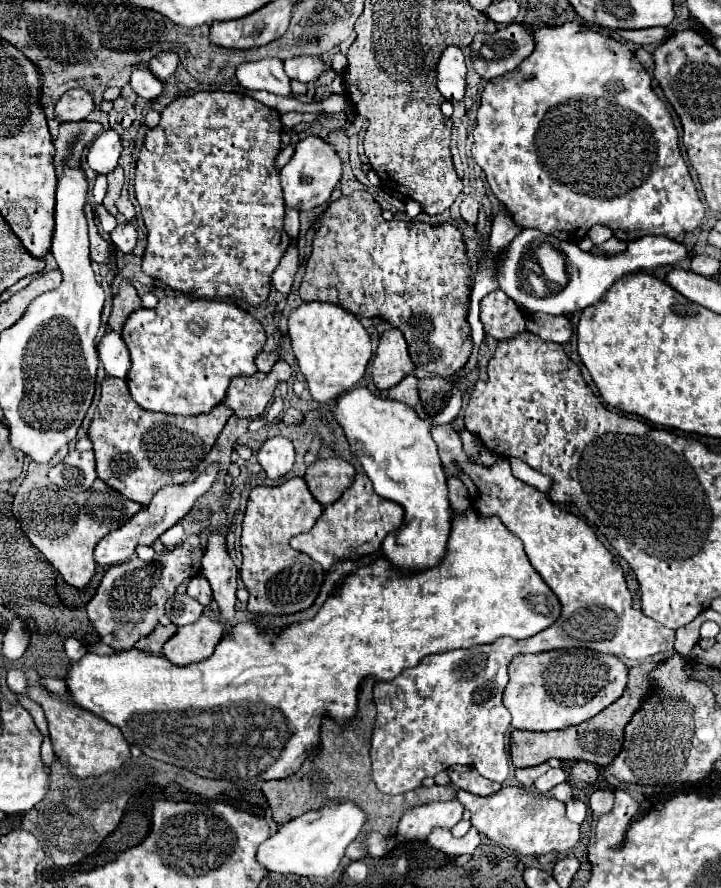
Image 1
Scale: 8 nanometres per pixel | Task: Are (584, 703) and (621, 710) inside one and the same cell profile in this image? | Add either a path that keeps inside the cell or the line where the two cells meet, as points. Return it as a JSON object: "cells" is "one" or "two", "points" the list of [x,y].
{"cells":"two","points":[[511,729],[548,732],[576,726],[590,720],[593,716],[599,715],[599,712],[614,704],[615,700],[622,696],[628,684],[629,665]]}

